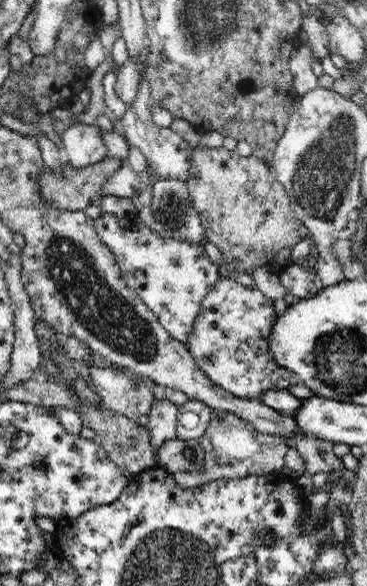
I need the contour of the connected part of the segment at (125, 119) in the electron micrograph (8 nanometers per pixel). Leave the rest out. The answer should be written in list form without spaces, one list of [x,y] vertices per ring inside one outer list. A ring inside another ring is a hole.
[[[144,76],[140,79],[136,98],[127,105],[128,110],[125,112],[125,115],[121,119],[117,118],[117,124],[113,130],[117,133],[124,132],[128,142],[142,151],[157,180],[182,180],[186,182],[190,178],[189,168],[193,147],[178,133],[170,130],[170,127],[160,128],[154,124],[150,105],[153,105],[150,87]]]

